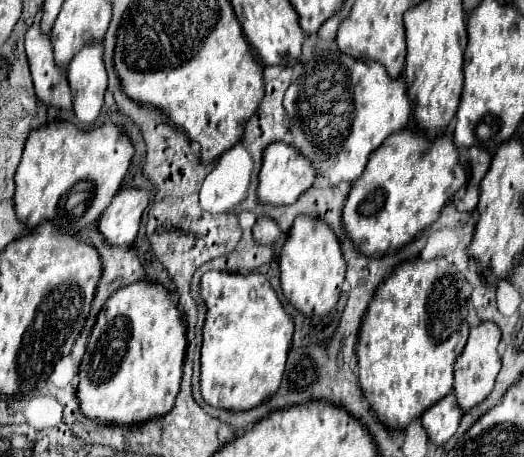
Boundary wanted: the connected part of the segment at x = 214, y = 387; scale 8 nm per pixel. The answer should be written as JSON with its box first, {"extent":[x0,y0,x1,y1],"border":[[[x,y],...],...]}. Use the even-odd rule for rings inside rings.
{"extent":[201,271,293,411],"border":[[[209,271],[201,277],[201,297],[207,305],[201,345],[201,395],[213,407],[229,411],[253,409],[265,397],[271,397],[281,383],[293,337],[293,319],[285,313],[271,283],[261,273],[241,275]]]}

